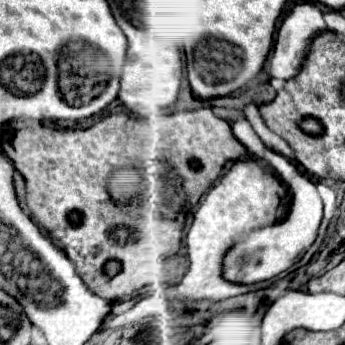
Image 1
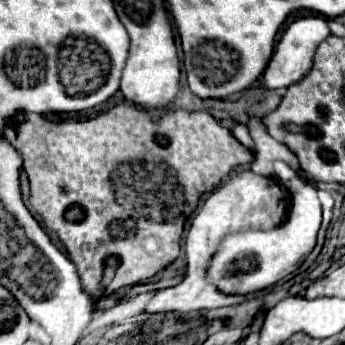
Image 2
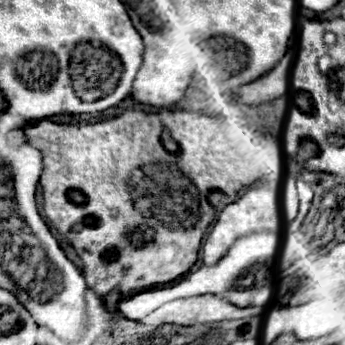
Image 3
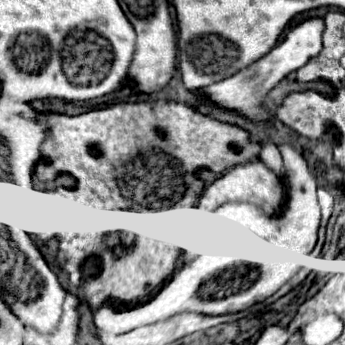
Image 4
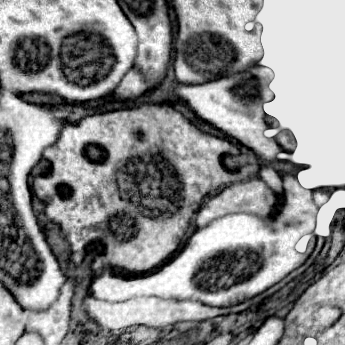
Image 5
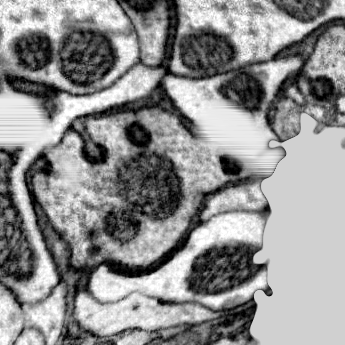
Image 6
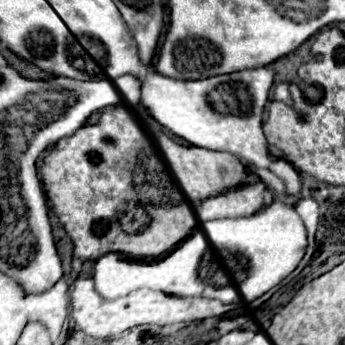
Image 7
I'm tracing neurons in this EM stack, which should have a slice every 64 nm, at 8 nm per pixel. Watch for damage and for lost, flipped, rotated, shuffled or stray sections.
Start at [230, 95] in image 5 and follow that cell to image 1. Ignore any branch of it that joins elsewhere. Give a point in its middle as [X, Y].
[305, 21]

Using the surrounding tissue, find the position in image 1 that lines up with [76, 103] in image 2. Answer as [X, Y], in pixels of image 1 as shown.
[76, 108]

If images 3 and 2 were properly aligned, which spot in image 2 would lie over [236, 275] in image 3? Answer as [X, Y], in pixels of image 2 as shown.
[218, 267]

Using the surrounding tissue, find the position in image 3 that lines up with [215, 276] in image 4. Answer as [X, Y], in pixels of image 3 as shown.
[238, 268]

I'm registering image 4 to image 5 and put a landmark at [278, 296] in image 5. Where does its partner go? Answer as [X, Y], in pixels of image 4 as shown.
[275, 309]

